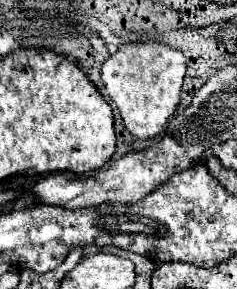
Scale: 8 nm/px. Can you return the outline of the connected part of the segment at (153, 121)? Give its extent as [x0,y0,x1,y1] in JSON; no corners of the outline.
[102,43,186,139]

